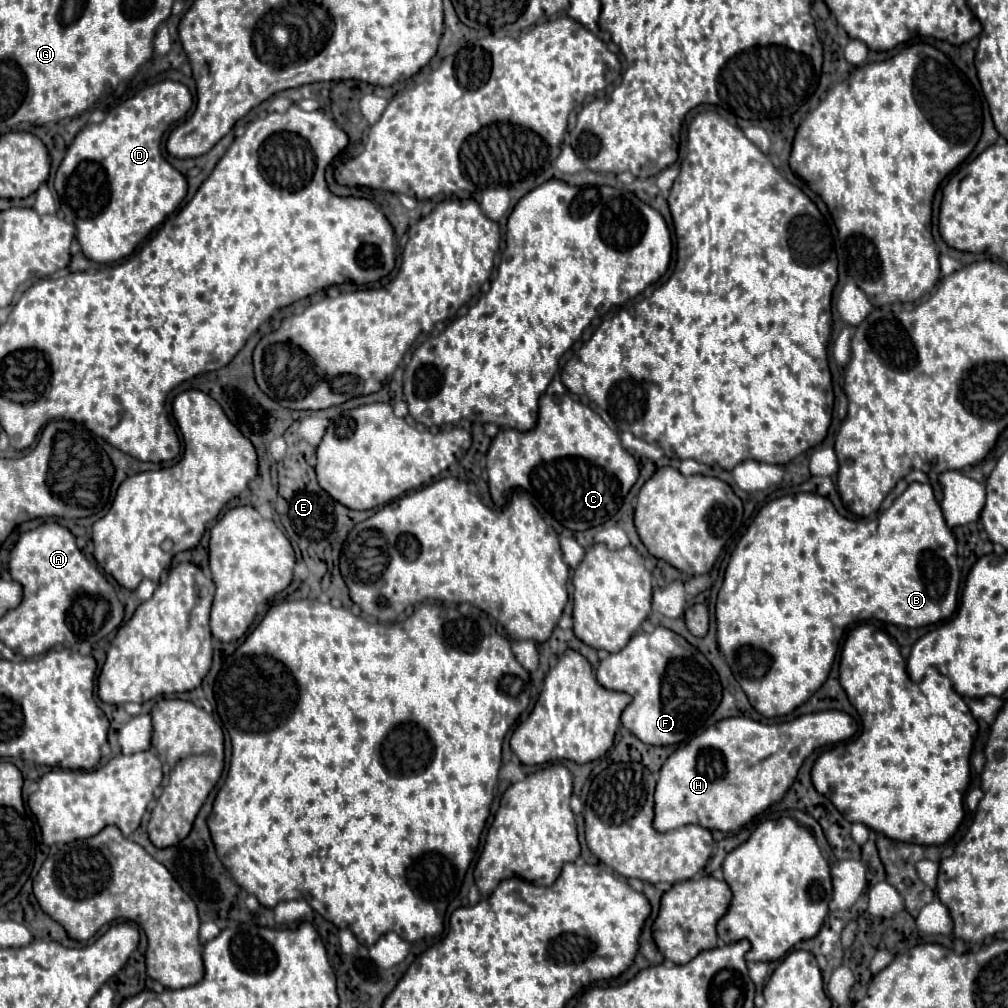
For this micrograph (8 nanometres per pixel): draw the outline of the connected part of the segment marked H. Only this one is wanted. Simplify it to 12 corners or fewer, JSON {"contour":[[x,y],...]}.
{"contour":[[726,718],[660,770],[654,828],[734,832],[858,726]]}

